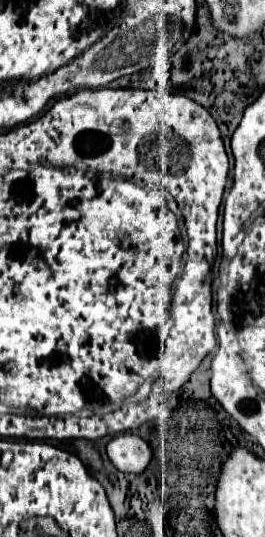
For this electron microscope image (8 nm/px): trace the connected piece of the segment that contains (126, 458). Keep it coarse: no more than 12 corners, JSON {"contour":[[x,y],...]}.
{"contour":[[133,433],[111,439],[107,455],[123,473],[143,473],[149,445]]}

